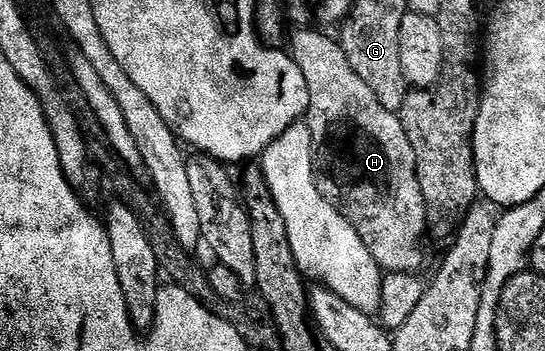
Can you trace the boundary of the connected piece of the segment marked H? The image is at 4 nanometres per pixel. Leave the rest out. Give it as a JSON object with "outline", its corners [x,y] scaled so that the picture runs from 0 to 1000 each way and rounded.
{"outline":[[[574,77],[539,85],[527,123],[528,154],[536,157],[541,185],[549,185],[556,231],[563,236],[563,359],[574,405],[574,519],[582,524],[582,547],[646,641],[651,664],[659,664],[666,698],[673,698],[673,721],[681,721],[701,775],[771,775],[780,738],[772,678],[783,670],[783,615],[765,513],[761,425],[754,425],[754,402],[747,402],[736,330],[695,299],[695,276],[688,276],[661,228],[659,208],[644,197],[644,174],[637,174],[624,120],[582,85]]]}

